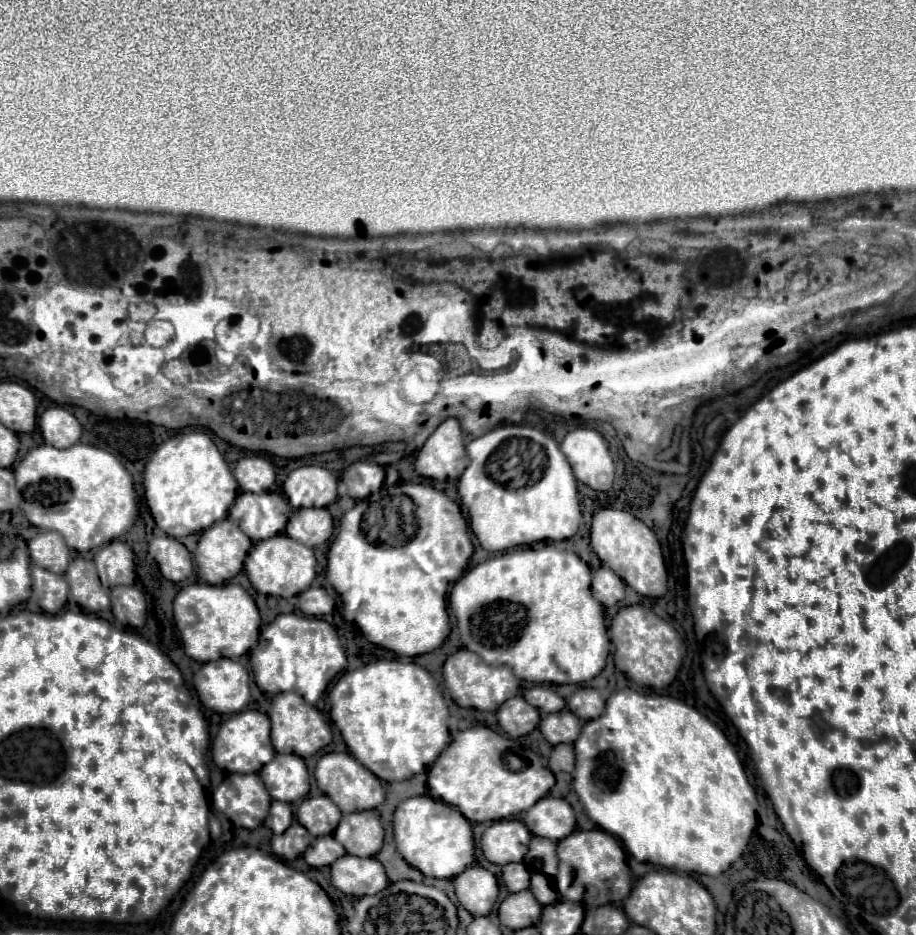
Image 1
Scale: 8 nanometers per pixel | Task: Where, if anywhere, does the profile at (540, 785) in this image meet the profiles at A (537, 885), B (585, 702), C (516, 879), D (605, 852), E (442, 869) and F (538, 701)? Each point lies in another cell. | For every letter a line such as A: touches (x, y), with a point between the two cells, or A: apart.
A: apart
B: apart
C: apart
D: apart
E: touches (450, 805)
F: apart

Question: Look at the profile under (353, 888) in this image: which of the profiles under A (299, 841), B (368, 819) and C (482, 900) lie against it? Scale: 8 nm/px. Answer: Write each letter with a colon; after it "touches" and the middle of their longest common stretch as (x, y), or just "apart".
A: apart
B: touches (359, 855)
C: apart

